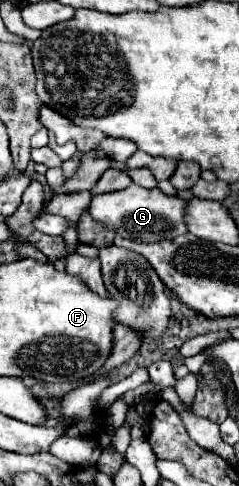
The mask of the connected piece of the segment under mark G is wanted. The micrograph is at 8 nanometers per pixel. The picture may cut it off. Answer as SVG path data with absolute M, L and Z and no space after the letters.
M131 183L123 191L113 191L109 195L95 195L89 205L89 211L95 221L105 223L121 237L143 243L155 243L161 239L175 239L179 235L185 235L187 233L187 223L183 219L185 209L187 201L179 199L177 195L165 195L159 187L145 189L137 187L135 183Z

